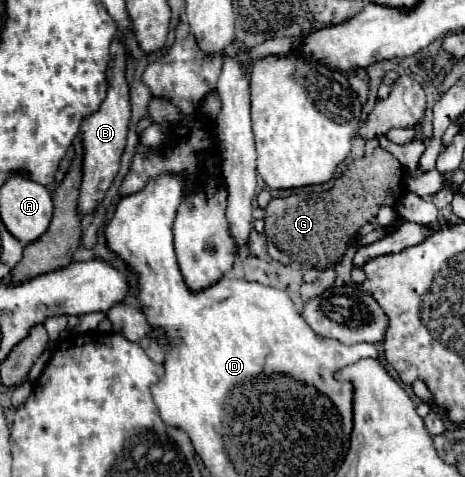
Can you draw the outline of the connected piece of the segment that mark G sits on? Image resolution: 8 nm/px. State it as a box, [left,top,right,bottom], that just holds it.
[266,148,402,270]

